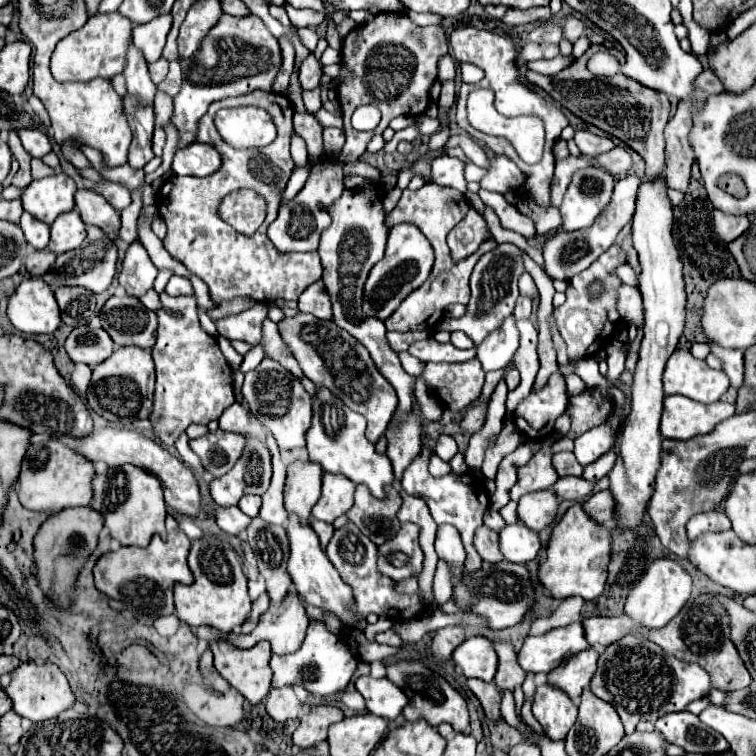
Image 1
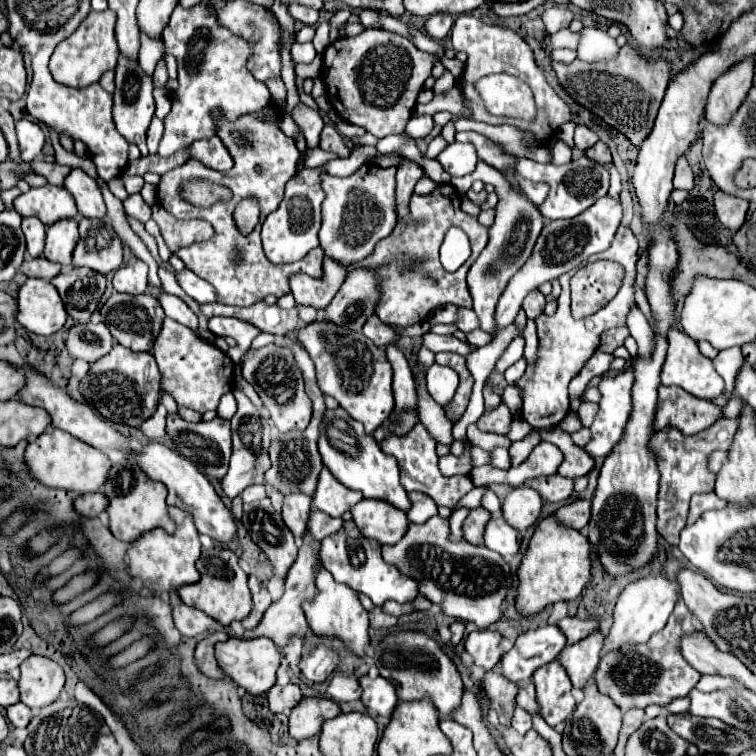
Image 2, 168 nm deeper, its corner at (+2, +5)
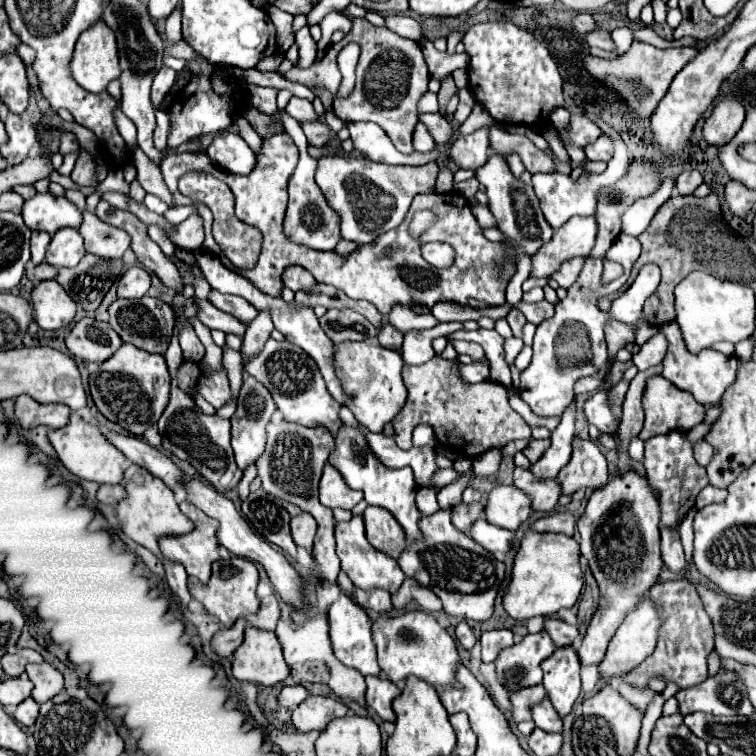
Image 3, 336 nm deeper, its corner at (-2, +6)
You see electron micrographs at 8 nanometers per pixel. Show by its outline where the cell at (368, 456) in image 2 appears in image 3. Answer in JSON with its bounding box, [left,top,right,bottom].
[328,424,420,540]

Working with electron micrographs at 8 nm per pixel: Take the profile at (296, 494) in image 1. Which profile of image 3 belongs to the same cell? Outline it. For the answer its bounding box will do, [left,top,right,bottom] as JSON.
[290,512,316,552]

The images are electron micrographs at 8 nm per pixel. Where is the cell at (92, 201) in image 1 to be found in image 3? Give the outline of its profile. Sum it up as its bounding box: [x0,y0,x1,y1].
[72,152,98,186]

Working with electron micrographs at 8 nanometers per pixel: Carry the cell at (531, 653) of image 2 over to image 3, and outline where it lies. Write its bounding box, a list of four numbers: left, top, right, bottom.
[496,630,556,690]

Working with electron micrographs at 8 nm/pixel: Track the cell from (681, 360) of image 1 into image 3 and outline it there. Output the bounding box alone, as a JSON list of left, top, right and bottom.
[660,322,738,406]

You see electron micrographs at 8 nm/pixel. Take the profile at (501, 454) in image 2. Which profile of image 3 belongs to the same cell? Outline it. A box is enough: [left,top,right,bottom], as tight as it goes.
[514,466,562,512]

